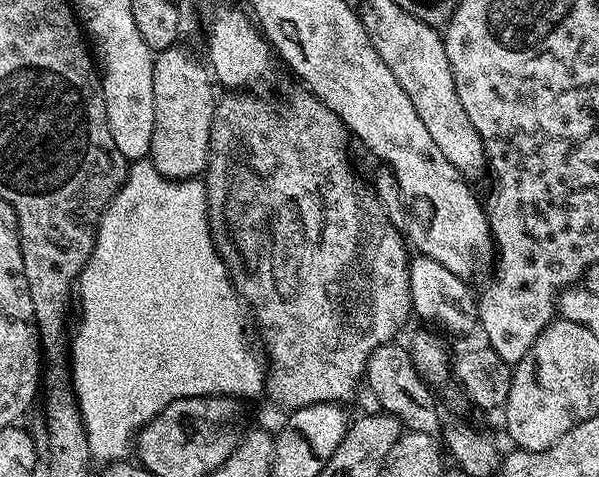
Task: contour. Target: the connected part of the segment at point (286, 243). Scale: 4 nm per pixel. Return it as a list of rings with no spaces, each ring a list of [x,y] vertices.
[[[231,92],[228,93],[228,98],[220,97],[215,103],[215,111],[213,112],[213,124],[211,125],[211,131],[209,132],[209,156],[207,157],[207,169],[205,171],[205,185],[207,188],[207,219],[211,225],[211,235],[213,236],[213,244],[217,248],[217,252],[221,256],[221,260],[225,264],[227,269],[227,275],[231,277],[231,282],[235,286],[235,291],[239,294],[239,297],[243,299],[244,303],[249,307],[250,317],[253,319],[253,326],[259,329],[259,338],[263,341],[263,346],[267,349],[265,353],[265,390],[269,395],[271,393],[272,403],[278,404],[283,408],[298,408],[300,406],[312,406],[318,402],[334,402],[336,404],[347,404],[347,401],[355,394],[355,389],[361,386],[364,381],[367,372],[367,361],[369,356],[377,348],[384,346],[386,342],[396,341],[399,329],[407,322],[407,317],[412,317],[413,311],[411,308],[411,288],[410,288],[410,272],[411,263],[409,261],[408,243],[405,241],[404,235],[400,233],[396,227],[393,227],[387,223],[386,218],[382,213],[370,210],[369,207],[363,203],[363,198],[359,195],[359,190],[355,187],[355,174],[351,171],[351,158],[347,155],[347,138],[349,139],[349,131],[343,121],[336,116],[330,108],[324,102],[316,98],[314,94],[310,92],[302,92],[303,94],[295,94],[287,103],[284,104],[280,110],[274,110],[269,103],[263,98],[254,98],[254,93],[251,92]]]

